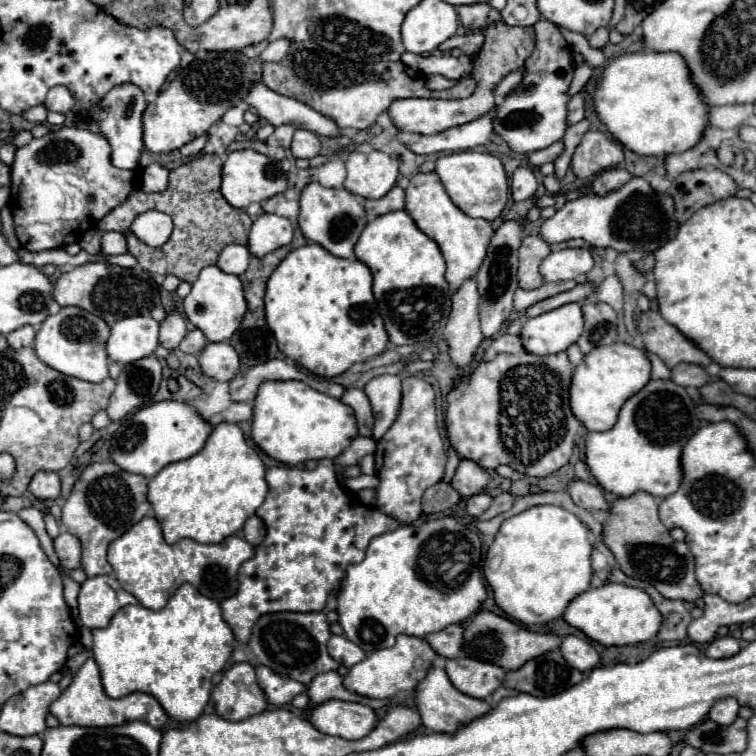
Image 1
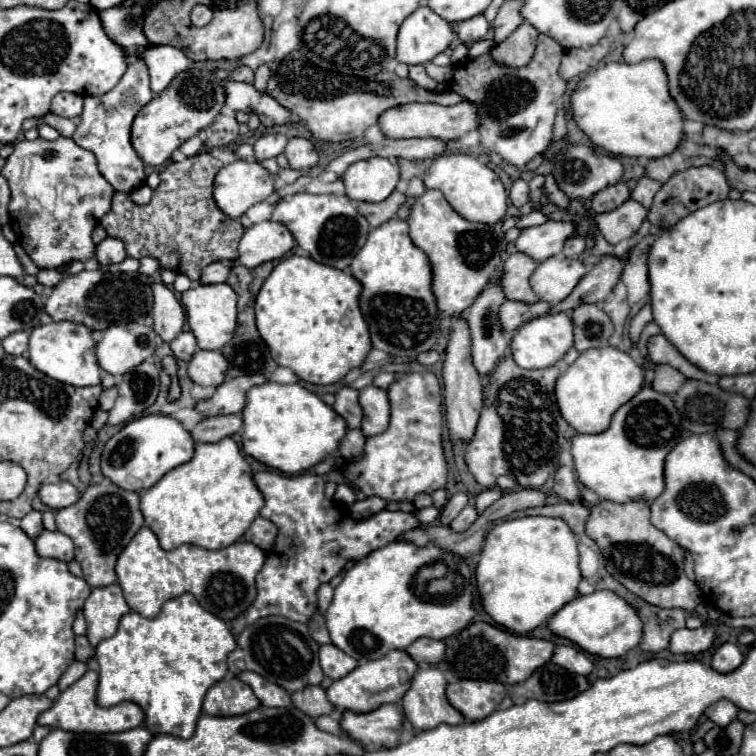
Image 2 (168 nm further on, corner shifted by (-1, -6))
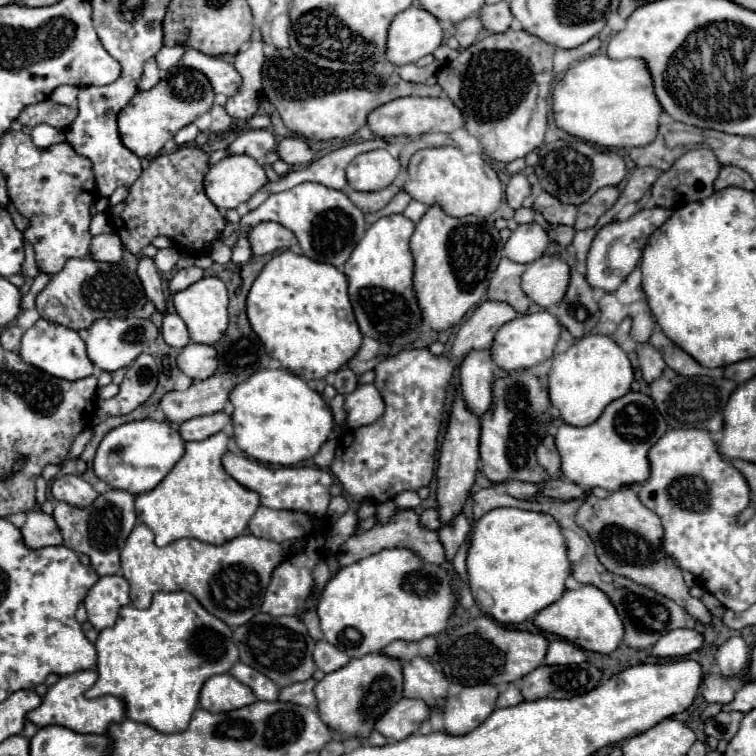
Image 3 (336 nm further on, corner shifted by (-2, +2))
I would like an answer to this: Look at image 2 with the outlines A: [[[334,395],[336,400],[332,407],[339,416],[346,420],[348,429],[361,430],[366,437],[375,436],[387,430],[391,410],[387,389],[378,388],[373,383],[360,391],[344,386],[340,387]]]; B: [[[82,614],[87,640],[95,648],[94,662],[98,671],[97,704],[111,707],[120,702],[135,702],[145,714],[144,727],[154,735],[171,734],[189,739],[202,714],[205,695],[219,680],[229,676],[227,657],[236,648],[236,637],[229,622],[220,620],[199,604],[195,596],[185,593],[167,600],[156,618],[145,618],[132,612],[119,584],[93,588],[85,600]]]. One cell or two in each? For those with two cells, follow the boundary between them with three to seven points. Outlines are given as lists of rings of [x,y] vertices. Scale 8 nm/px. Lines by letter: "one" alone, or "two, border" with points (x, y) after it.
A: two, border (359, 391), (358, 403), (363, 413), (359, 425), (360, 429)
B: two, border (129, 612), (118, 621), (114, 634), (106, 637), (94, 647)

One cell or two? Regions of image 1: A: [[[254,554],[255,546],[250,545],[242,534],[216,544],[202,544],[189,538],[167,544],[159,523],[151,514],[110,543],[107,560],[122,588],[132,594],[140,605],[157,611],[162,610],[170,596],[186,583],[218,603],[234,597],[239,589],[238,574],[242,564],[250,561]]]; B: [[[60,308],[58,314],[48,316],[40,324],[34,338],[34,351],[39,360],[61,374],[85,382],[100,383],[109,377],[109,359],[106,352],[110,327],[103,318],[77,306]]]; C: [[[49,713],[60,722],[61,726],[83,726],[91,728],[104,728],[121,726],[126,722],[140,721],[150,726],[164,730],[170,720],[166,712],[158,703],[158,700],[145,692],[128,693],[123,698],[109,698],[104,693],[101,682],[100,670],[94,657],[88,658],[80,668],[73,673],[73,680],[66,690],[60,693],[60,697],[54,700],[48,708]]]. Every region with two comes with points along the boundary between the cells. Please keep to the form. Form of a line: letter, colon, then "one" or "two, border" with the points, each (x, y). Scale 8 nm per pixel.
A: one
B: one
C: one

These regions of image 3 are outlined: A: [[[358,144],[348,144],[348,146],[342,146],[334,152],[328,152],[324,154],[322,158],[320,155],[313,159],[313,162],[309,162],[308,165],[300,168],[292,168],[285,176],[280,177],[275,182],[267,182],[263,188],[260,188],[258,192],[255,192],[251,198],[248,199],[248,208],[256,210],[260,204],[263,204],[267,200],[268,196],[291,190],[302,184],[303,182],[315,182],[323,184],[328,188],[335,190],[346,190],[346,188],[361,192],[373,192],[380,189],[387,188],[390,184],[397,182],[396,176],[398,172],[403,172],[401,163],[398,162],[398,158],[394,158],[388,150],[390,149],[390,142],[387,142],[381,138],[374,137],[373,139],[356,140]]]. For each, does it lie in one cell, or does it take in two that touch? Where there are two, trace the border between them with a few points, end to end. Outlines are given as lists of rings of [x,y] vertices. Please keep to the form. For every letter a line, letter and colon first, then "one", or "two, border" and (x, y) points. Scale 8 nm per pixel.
A: two, border (389, 148), (377, 147), (358, 153), (345, 167), (347, 187)

